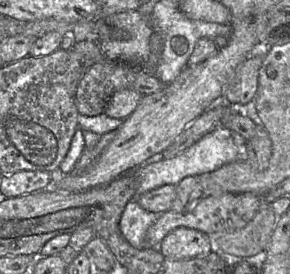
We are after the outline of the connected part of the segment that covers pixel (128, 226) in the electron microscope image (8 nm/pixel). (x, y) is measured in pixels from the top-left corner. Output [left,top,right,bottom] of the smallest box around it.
[119,200,158,249]

